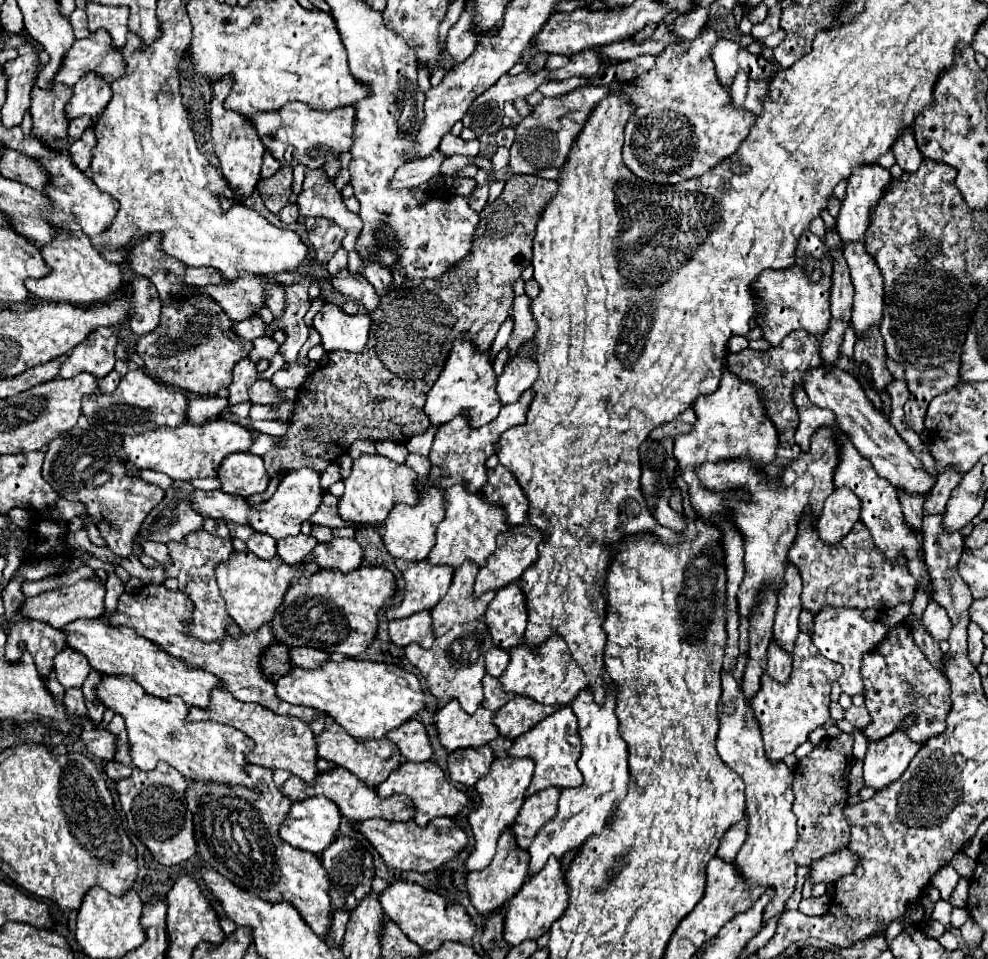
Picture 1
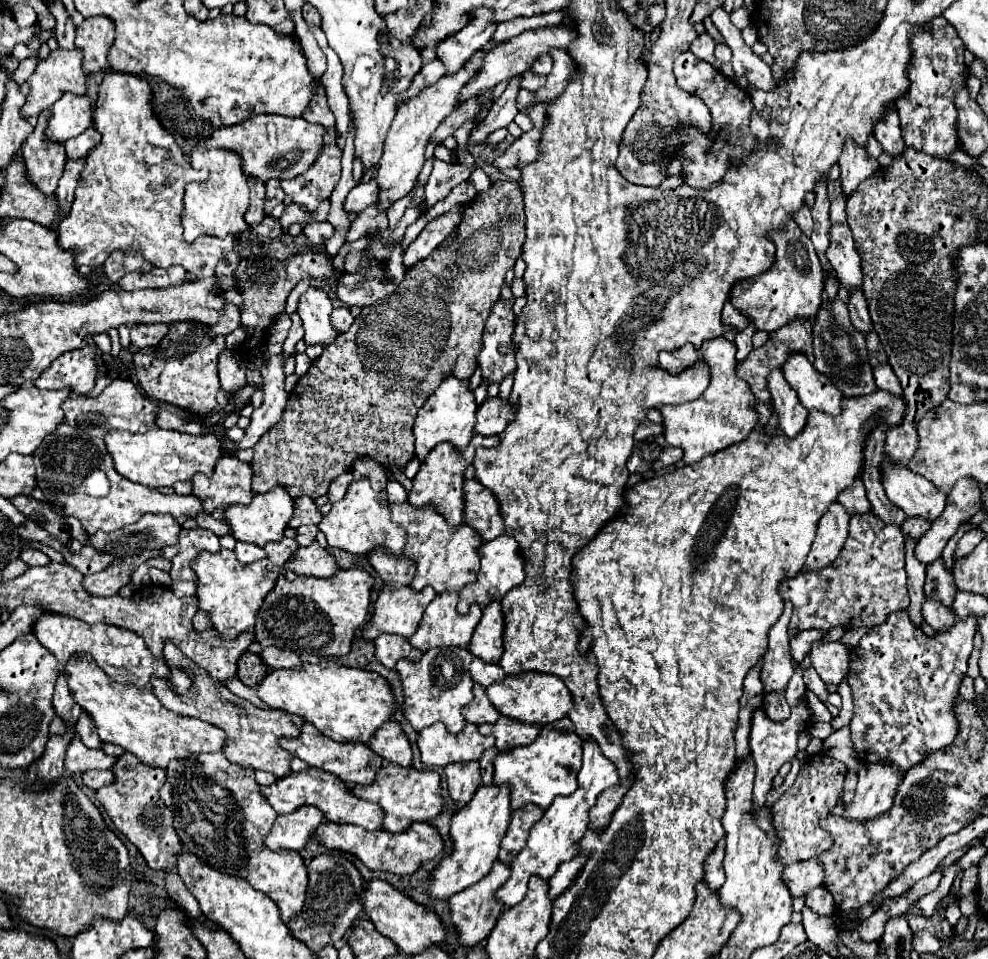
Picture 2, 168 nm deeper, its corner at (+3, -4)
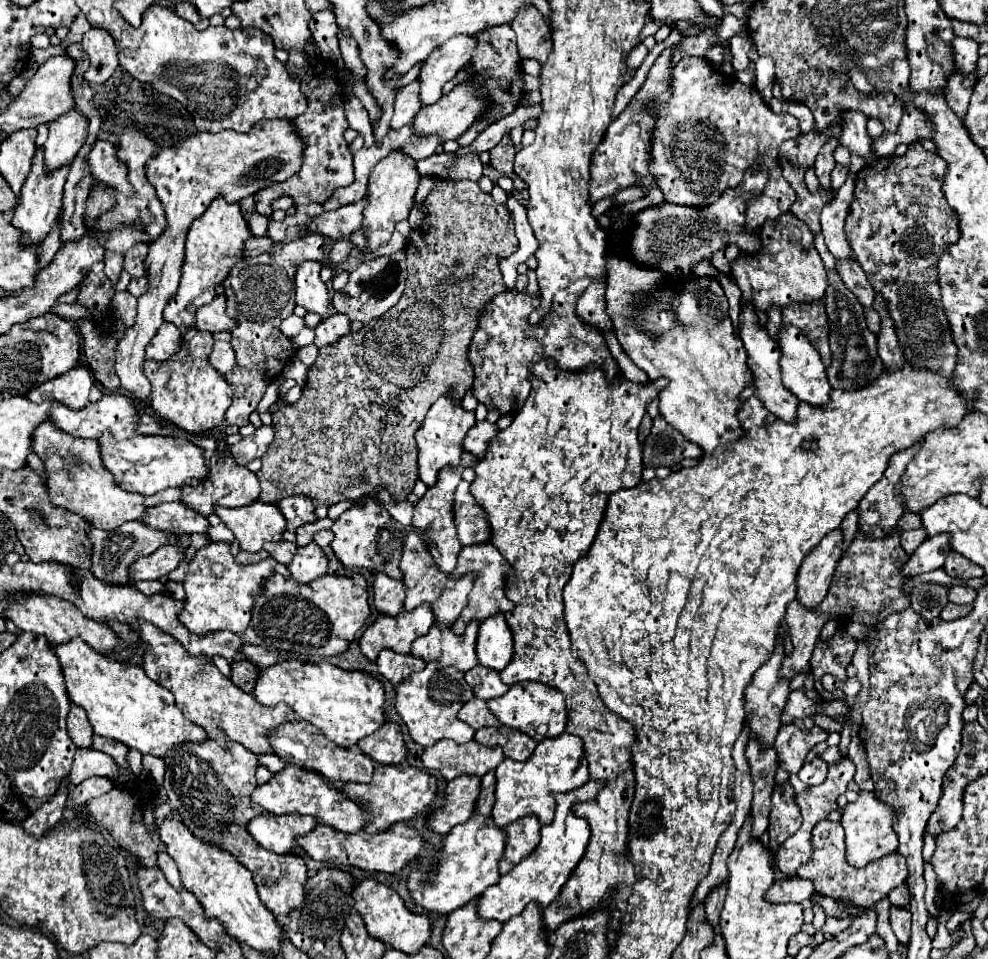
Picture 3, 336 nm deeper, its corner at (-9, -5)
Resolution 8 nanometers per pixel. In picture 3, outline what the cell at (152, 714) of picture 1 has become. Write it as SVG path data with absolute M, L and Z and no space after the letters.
M72 637L68 643L52 647L52 651L62 667L68 699L86 711L96 735L110 737L128 745L130 749L138 749L140 753L154 757L162 757L180 741L208 739L202 727L194 725L182 715L174 703L174 695L152 681L142 667L118 663L94 651L82 641L82 637Z

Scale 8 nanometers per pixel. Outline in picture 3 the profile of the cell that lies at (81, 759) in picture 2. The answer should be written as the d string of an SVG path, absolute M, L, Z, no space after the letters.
M78 749L74 757L72 771L68 775L72 785L80 785L82 781L102 775L102 777L114 777L118 775L118 765L112 761L112 757L104 755L96 749Z

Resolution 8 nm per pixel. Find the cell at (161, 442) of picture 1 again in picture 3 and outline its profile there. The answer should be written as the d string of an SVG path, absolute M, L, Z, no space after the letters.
M108 433L98 437L102 465L114 475L114 483L118 483L124 491L154 495L168 487L190 485L190 481L202 481L208 471L202 459L202 449L190 443L184 437L162 437L162 435L134 435L124 441L116 441Z

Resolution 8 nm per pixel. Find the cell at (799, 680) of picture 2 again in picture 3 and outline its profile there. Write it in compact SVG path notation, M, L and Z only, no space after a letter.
M802 689L792 691L788 697L788 703L786 703L786 709L782 713L782 725L792 723L792 719L796 719L796 717L798 719L810 717L814 711L816 711L816 703L812 699L808 699Z

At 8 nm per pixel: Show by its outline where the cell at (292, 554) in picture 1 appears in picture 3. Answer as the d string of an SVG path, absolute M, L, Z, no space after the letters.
M278 541L278 543L266 543L262 547L264 551L270 553L272 559L276 559L278 563L282 565L288 565L294 557L294 549L296 549L296 543L288 543L288 541Z

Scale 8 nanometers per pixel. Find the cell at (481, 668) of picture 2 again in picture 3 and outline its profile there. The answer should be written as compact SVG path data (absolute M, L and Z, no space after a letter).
M476 665L474 669L470 669L464 675L464 679L472 687L474 697L484 699L484 701L502 697L508 691L508 687L502 685L502 681L500 681L500 673L494 673L494 669L486 669L482 665Z

